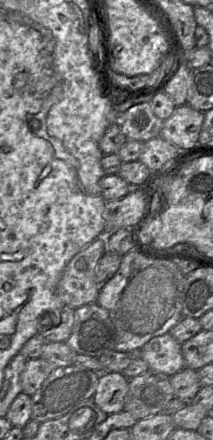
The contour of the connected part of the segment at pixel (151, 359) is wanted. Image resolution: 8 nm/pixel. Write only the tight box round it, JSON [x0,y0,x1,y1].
[139,333,185,377]

